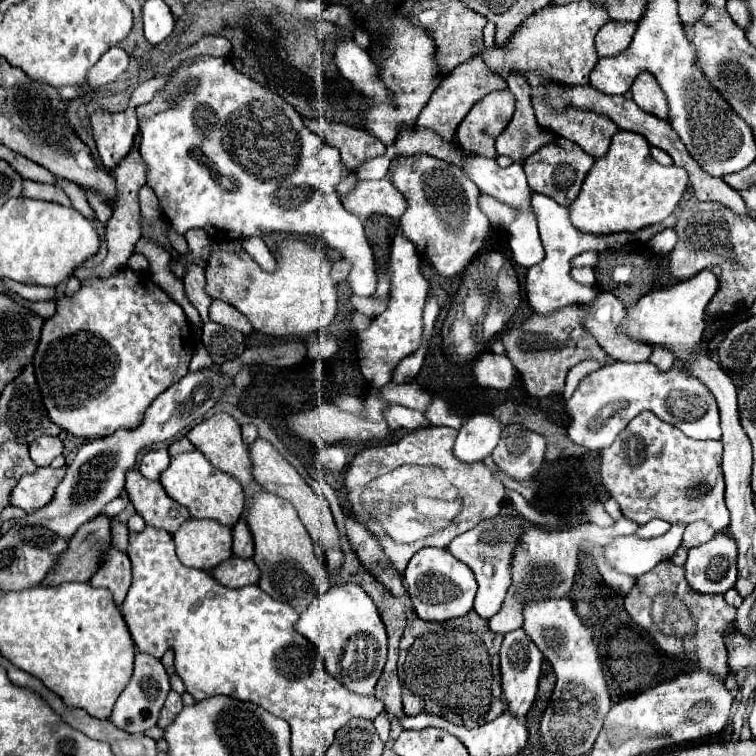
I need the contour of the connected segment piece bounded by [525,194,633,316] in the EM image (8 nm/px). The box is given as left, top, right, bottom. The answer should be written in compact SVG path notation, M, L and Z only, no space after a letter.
M533 194L533 210L539 220L539 234L541 242L545 248L543 261L527 270L526 274L526 294L529 298L531 308L537 314L551 314L559 308L571 306L571 304L585 304L595 298L595 288L593 286L581 286L571 278L571 260L587 250L593 252L603 252L611 248L623 248L627 242L633 240L633 234L629 232L619 232L619 234L609 234L609 236L593 236L587 232L577 232L569 220L569 208L557 204L555 200L543 196L543 194Z

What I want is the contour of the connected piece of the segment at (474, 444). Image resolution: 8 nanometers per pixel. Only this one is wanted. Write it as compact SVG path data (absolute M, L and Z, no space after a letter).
M475 414L461 428L455 440L455 456L463 462L483 462L497 446L501 424L491 414Z

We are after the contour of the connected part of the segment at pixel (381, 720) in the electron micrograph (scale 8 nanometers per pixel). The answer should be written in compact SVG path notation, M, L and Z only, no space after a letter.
M379 716L379 718L375 720L375 730L377 730L377 734L381 736L381 740L387 744L389 732L391 732L391 722L385 720L385 716Z

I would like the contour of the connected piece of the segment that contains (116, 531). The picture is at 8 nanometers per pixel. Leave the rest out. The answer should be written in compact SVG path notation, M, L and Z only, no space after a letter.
M111 518L111 540L113 540L113 544L115 544L119 550L123 550L123 552L127 552L127 544L129 544L127 534L129 534L127 526L121 524L117 518Z

